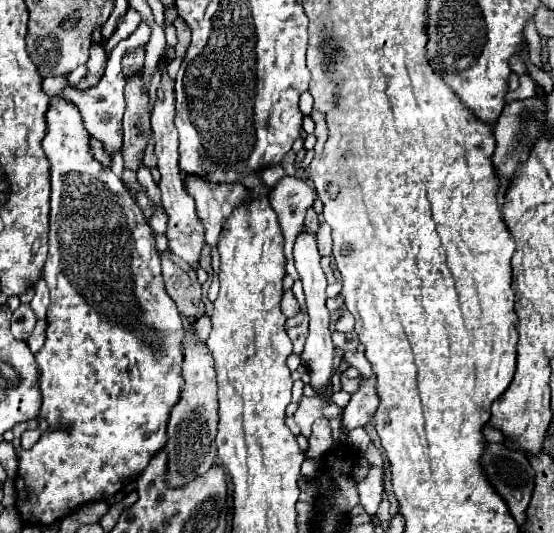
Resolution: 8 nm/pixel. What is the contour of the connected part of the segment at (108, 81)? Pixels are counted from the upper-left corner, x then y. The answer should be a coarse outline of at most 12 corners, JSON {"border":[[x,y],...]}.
{"border":[[146,21],[110,51],[98,85],[58,93],[72,101],[106,153],[122,147],[124,85],[120,61],[144,47]]}

